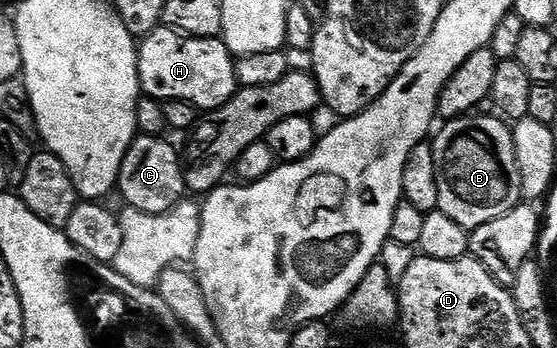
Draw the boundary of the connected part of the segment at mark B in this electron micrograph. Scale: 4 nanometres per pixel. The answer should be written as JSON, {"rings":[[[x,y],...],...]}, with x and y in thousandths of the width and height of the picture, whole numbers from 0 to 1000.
{"rings":[[[842,328],[803,348],[783,402],[774,405],[779,511],[786,523],[786,603],[801,615],[801,626],[815,626],[822,649],[842,661],[873,649],[873,638],[887,638],[887,626],[901,626],[901,615],[914,609],[937,575],[917,365],[896,330],[862,330]]]}

